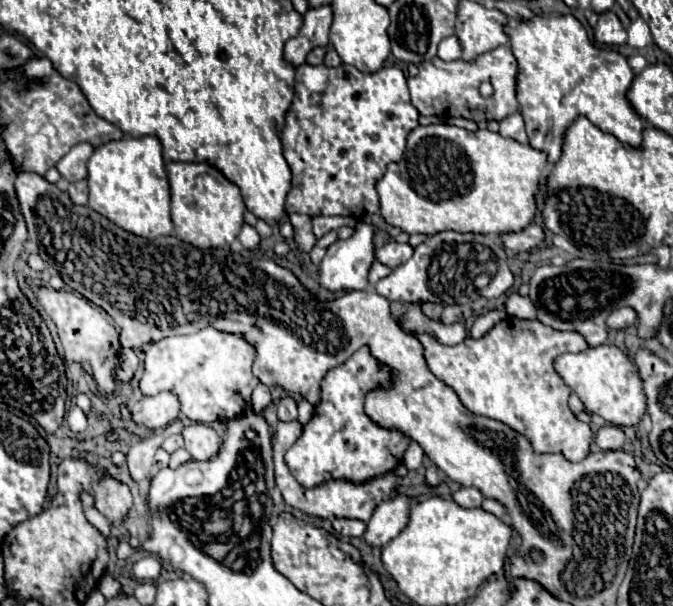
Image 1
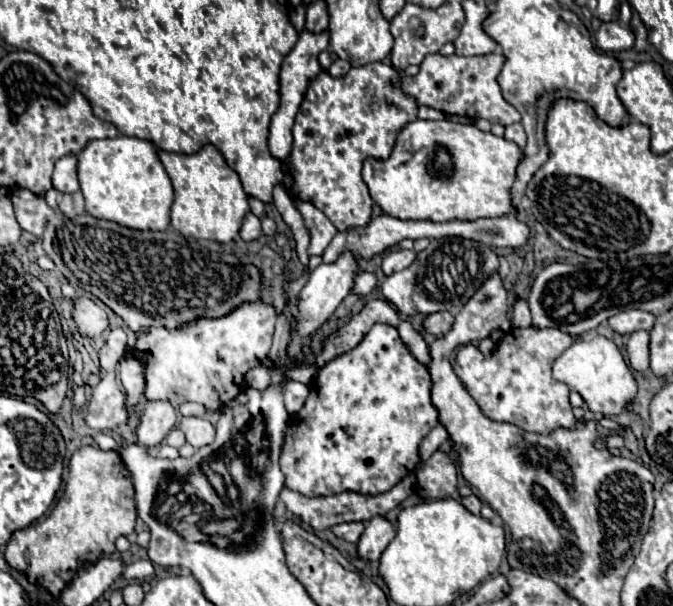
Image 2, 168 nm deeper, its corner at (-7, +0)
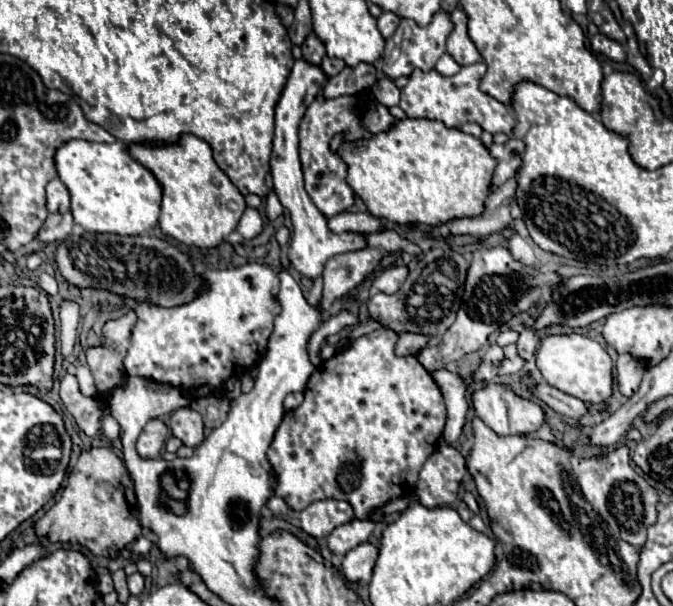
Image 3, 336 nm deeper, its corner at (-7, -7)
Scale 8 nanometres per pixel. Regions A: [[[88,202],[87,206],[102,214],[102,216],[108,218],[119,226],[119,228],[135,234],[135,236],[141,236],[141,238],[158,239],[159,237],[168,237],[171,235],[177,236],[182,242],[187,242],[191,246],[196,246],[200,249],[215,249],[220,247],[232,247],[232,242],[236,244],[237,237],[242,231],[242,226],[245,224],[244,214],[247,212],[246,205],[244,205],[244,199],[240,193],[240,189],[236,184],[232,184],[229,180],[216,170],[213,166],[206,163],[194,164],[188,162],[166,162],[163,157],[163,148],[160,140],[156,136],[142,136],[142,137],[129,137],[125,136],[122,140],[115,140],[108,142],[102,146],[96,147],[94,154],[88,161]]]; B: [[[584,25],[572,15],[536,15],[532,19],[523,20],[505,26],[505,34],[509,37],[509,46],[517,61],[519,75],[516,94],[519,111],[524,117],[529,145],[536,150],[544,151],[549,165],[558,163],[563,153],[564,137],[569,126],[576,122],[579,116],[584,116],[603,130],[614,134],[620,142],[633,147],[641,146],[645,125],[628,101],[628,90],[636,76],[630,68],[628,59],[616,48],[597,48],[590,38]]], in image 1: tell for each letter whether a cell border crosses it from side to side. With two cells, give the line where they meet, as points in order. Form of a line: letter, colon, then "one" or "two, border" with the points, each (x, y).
A: two, border (166, 162), (165, 169), (170, 194), (169, 212), (174, 233)
B: one

